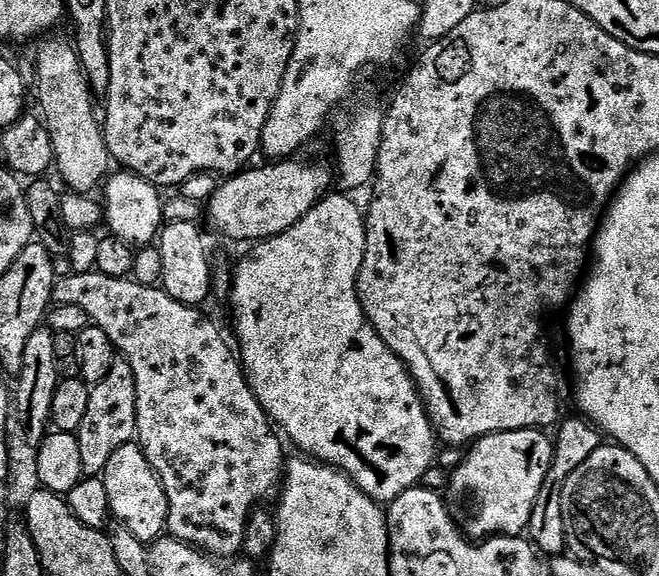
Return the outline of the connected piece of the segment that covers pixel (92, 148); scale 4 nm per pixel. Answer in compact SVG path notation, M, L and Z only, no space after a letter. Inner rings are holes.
M44 38L39 41L40 49L36 52L36 100L40 103L40 112L39 115L42 117L42 123L45 128L48 130L48 135L52 137L52 154L54 157L54 168L55 171L60 171L60 176L69 184L67 186L73 193L83 193L83 194L92 194L96 188L99 189L101 185L105 183L106 177L109 175L110 169L108 169L108 164L110 165L110 157L108 154L108 147L104 141L104 130L101 124L101 121L98 119L97 113L96 116L92 113L92 99L94 99L94 94L90 90L88 85L88 80L84 75L83 70L80 68L79 58L76 55L75 47L71 43L68 44L64 40L48 40L52 38Z

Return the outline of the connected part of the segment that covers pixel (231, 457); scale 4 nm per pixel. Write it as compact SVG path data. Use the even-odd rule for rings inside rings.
M97 270L91 272L74 272L72 276L57 280L52 287L52 299L57 305L69 304L78 306L86 310L89 321L95 327L106 330L106 338L110 338L112 345L116 347L117 353L128 361L130 370L134 370L134 382L138 386L138 414L136 415L136 440L140 449L146 454L154 474L162 482L162 490L166 492L168 499L168 527L167 535L174 540L181 540L184 544L190 544L193 548L200 549L201 552L213 558L236 558L241 555L244 547L244 535L248 529L248 518L272 491L279 489L282 484L282 477L286 472L286 455L284 448L280 445L281 437L274 427L264 408L258 402L258 398L252 393L252 388L248 385L248 378L244 374L243 367L238 359L237 353L228 349L228 344L224 341L222 333L216 329L216 324L212 320L207 320L203 316L199 307L184 305L170 294L164 292L160 286L148 287L140 285L133 278L115 280L107 277L106 274Z

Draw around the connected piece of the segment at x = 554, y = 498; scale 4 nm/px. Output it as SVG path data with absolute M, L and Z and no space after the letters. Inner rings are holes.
M583 418L575 419L561 419L555 429L552 465L542 482L542 490L538 490L538 498L534 502L534 510L526 529L531 543L548 558L561 555L566 548L566 522L562 518L562 490L570 474L574 474L574 470L578 470L578 466L582 466L582 462L586 462L586 458L590 458L590 454L594 454L594 450L602 444L602 433L595 424L590 424Z

